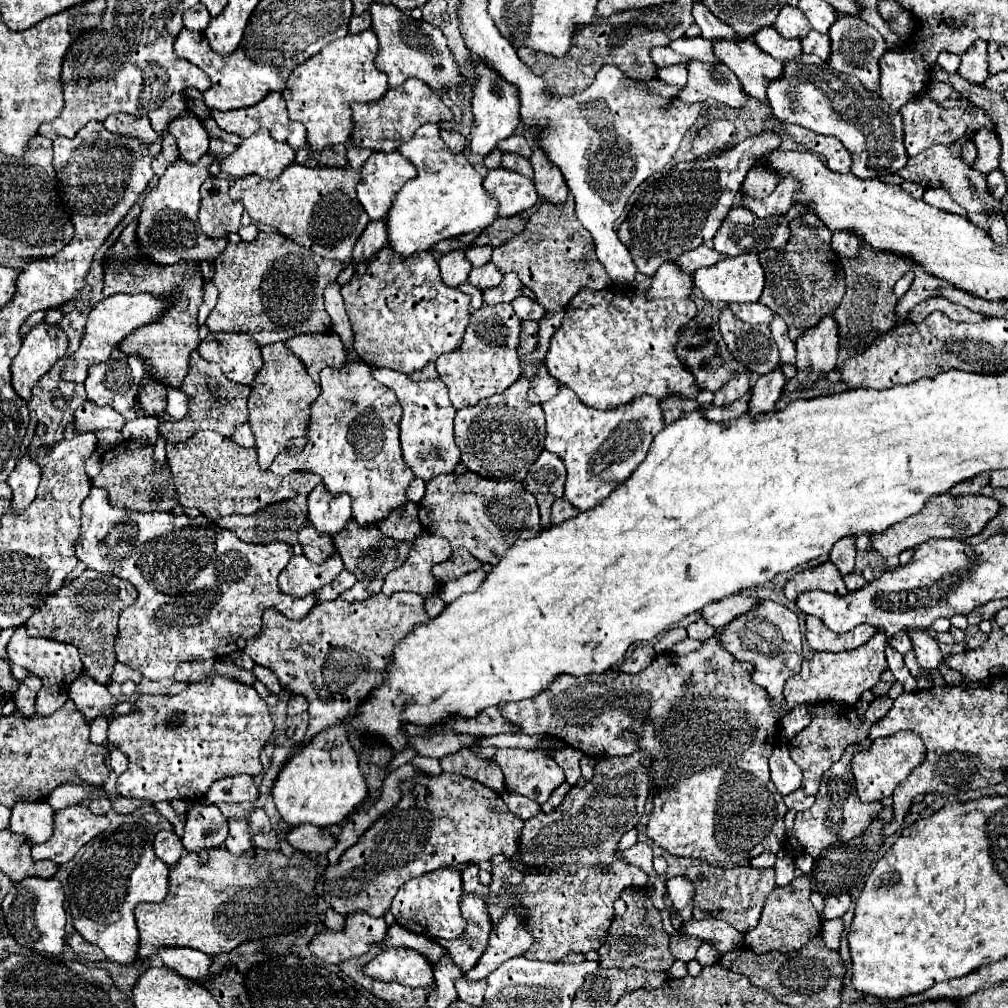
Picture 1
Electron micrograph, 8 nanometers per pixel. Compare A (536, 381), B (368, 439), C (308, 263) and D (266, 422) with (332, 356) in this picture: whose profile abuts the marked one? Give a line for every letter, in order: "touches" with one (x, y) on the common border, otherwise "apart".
A: apart
B: touches (330, 366)
C: touches (307, 332)
D: touches (302, 362)

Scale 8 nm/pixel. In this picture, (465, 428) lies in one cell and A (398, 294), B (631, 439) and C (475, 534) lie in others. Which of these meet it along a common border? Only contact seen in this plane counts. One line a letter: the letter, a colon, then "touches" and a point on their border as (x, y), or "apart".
A: apart
B: touches (544, 425)
C: touches (492, 478)

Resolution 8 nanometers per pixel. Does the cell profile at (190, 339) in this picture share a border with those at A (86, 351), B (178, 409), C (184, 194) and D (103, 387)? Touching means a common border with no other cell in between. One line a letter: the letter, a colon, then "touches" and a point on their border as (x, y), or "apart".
A: touches (146, 323)
B: touches (172, 386)
C: touches (157, 262)
D: touches (132, 354)

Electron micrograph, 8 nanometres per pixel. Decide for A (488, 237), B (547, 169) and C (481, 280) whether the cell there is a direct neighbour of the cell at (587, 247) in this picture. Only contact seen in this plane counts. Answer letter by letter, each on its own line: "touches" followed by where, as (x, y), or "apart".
A: touches (515, 235)
B: touches (556, 203)
C: touches (497, 266)

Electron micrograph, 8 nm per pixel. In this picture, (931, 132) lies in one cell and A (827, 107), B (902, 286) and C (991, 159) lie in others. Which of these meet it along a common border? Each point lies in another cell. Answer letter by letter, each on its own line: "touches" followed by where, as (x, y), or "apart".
A: touches (902, 134)
B: apart
C: touches (985, 127)

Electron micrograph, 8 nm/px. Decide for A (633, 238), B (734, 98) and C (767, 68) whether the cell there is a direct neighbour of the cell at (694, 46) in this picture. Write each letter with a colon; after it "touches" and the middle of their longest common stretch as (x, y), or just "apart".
A: apart
B: touches (704, 61)
C: touches (713, 52)

